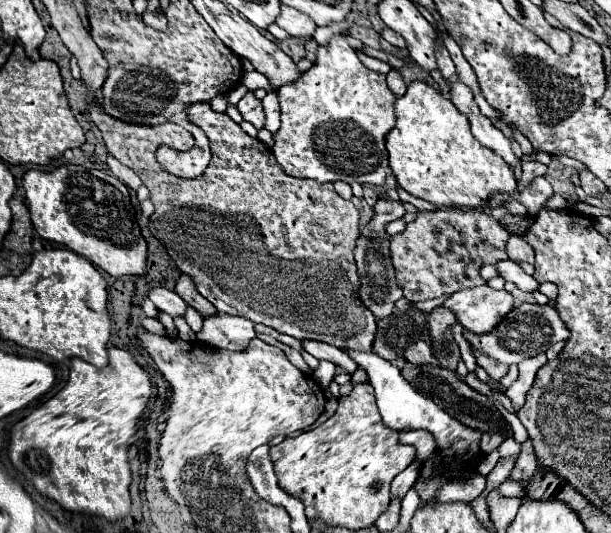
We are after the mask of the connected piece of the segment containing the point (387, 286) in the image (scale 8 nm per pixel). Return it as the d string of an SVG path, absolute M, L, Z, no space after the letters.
M380 198L374 206L372 220L362 228L356 248L354 248L354 258L356 258L356 266L358 266L358 278L360 278L360 300L376 318L390 316L394 302L402 296L402 286L398 286L394 266L390 262L390 234L386 232L386 224L390 220L402 218L404 212L406 210L404 210L402 202L394 202L390 198Z

